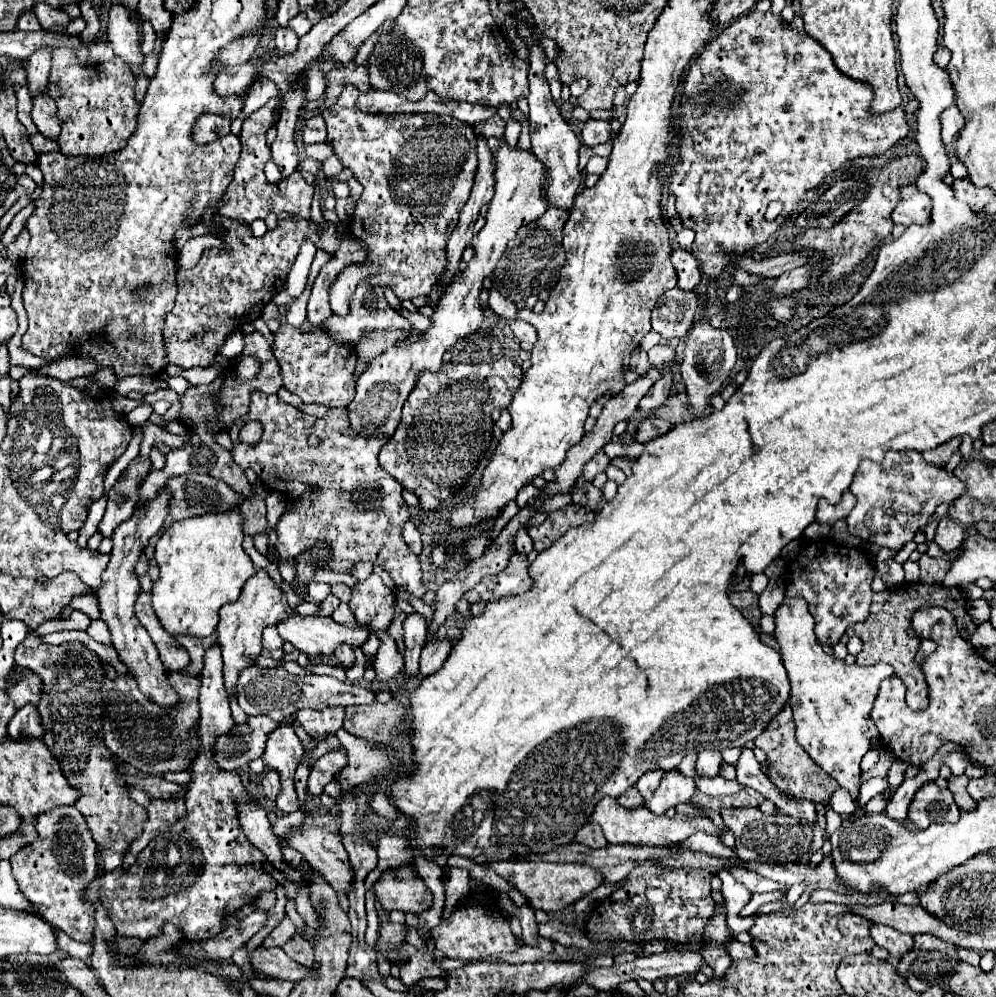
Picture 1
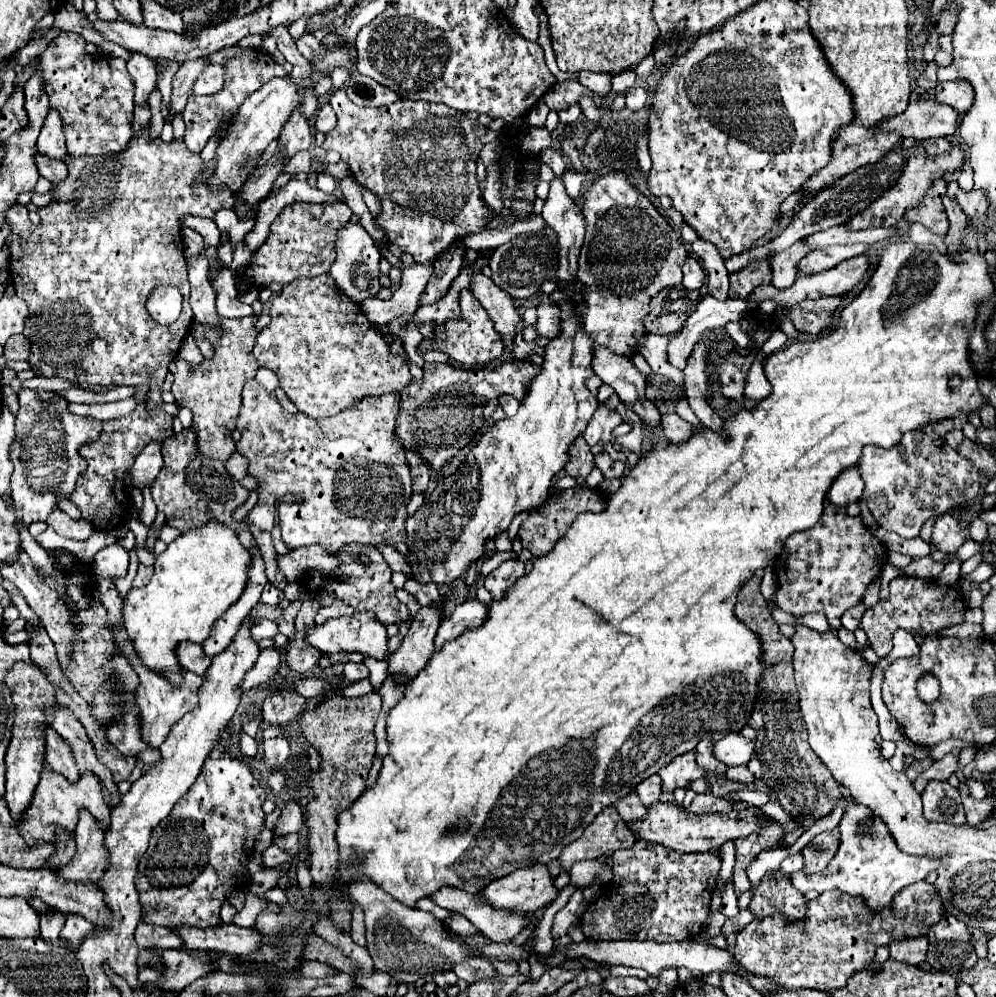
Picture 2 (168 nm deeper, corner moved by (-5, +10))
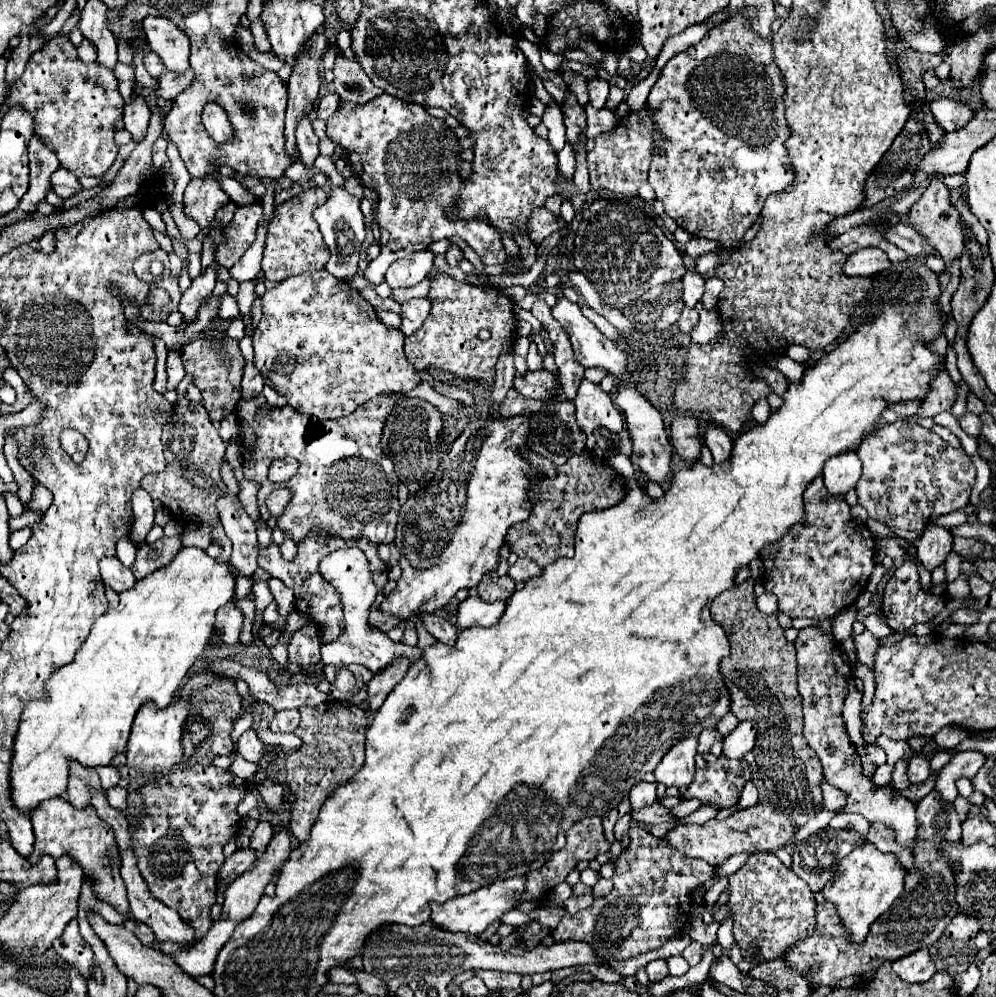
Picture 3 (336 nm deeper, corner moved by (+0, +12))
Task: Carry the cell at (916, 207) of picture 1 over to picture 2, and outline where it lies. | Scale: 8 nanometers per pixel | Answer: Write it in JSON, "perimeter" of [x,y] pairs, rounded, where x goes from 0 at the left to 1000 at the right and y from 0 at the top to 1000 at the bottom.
{"perimeter":[[[943,181],[935,187],[935,191],[931,193],[931,199],[927,199],[927,203],[917,209],[911,211],[909,221],[913,223],[925,223],[929,229],[933,229],[939,235],[951,235],[953,231],[953,221],[947,209],[947,197],[951,193],[951,183]]]}

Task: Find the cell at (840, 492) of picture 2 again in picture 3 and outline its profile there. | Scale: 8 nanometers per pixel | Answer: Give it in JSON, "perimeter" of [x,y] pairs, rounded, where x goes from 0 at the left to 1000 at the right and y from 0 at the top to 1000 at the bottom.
{"perimeter":[[[847,453],[843,457],[833,459],[827,465],[827,485],[831,493],[837,493],[837,497],[845,497],[851,491],[855,491],[863,479],[865,465],[859,457],[859,453]]]}

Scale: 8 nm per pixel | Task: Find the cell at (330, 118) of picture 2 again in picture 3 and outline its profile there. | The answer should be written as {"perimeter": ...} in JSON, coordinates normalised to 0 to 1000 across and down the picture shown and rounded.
{"perimeter":[[[325,94],[319,102],[319,108],[317,108],[317,118],[321,120],[329,120],[333,118],[333,114],[337,112],[339,108],[339,96],[337,94]]]}

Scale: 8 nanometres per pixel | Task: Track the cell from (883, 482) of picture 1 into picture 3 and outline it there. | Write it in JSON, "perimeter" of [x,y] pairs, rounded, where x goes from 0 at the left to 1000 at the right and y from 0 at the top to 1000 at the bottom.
{"perimeter":[[[902,421],[898,425],[884,427],[880,433],[876,433],[863,443],[859,455],[865,461],[865,477],[859,485],[861,504],[863,508],[869,510],[873,520],[890,528],[904,530],[904,532],[918,532],[924,536],[932,520],[966,512],[974,502],[974,493],[980,481],[980,469],[976,461],[970,457],[966,449],[952,447],[944,437],[926,429],[922,423]]]}

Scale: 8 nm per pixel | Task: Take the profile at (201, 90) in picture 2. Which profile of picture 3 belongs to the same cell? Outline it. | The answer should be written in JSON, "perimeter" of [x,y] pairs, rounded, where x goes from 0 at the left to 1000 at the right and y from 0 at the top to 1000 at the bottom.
{"perimeter":[[[191,68],[187,72],[165,72],[161,78],[161,90],[159,94],[167,100],[175,100],[181,92],[185,92],[193,82],[195,82],[195,72],[191,72]]]}

